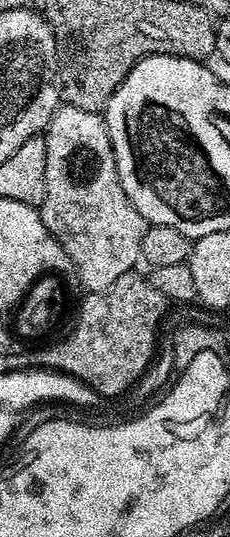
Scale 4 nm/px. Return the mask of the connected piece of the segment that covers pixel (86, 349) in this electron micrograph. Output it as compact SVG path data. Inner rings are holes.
M133 270L122 274L114 286L110 286L104 292L89 292L81 299L79 309L76 314L76 323L71 325L69 336L64 336L61 340L56 340L53 344L48 344L45 348L32 346L27 349L28 360L32 360L32 368L46 368L53 372L65 372L71 376L73 381L85 384L88 388L93 388L100 396L120 396L124 391L135 389L137 381L147 370L148 365L154 359L157 351L156 331L160 328L160 319L167 314L170 309L170 301L154 286L150 286L147 275Z

